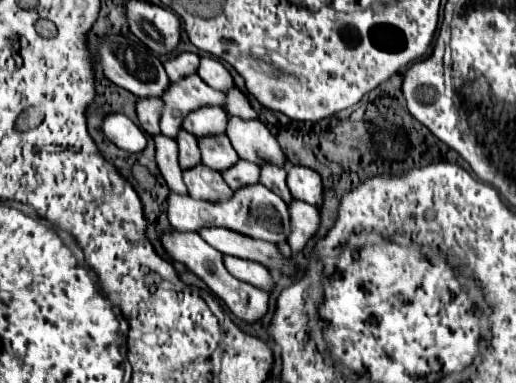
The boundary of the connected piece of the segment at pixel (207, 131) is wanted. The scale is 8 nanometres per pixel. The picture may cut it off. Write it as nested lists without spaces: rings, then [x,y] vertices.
[[[207,107],[191,113],[183,127],[197,139],[203,137],[219,137],[227,133],[227,115],[217,107]]]

